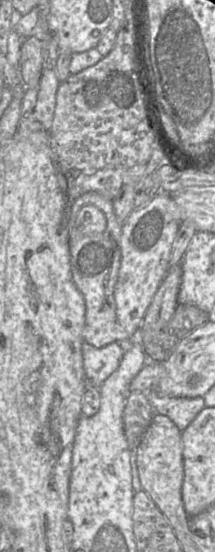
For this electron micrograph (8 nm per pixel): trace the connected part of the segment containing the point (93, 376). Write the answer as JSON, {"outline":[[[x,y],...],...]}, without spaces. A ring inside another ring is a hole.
{"outline":[[[84,341],[83,365],[89,385],[100,387],[118,369],[124,354],[125,351],[118,342],[96,348]]]}

